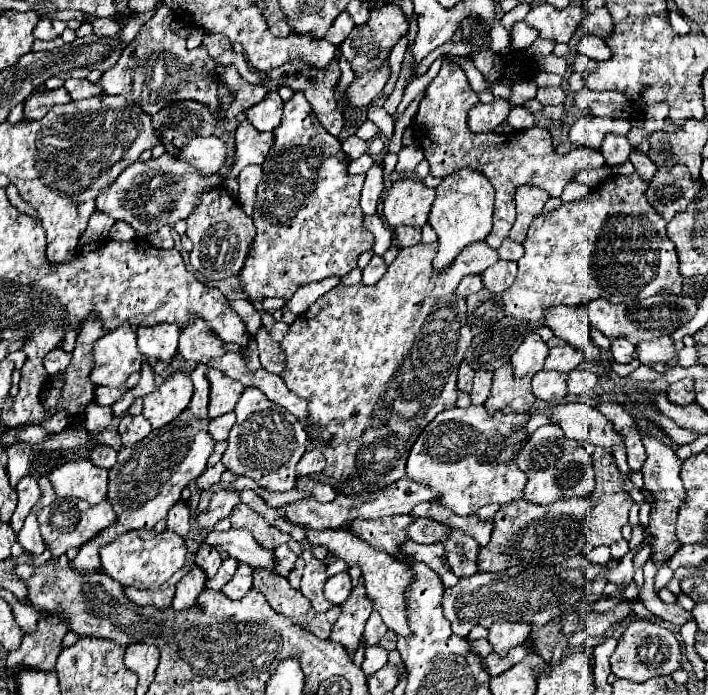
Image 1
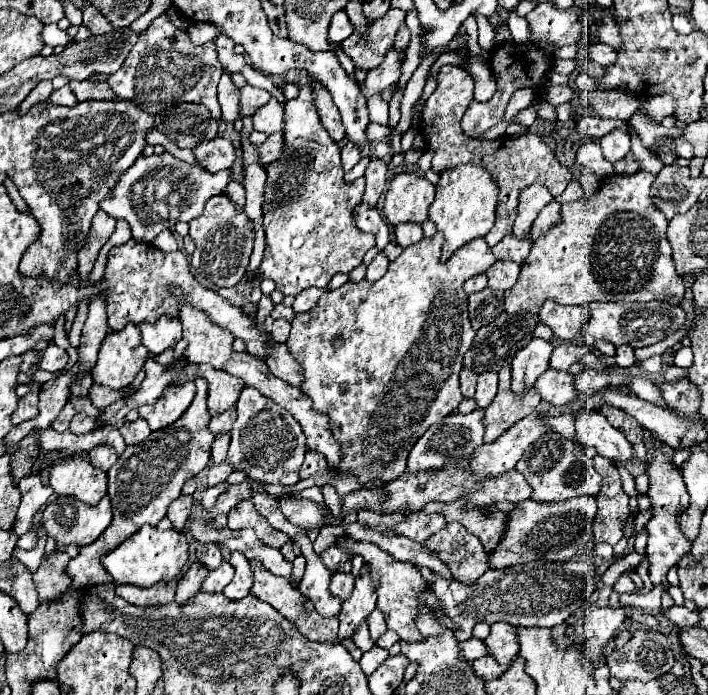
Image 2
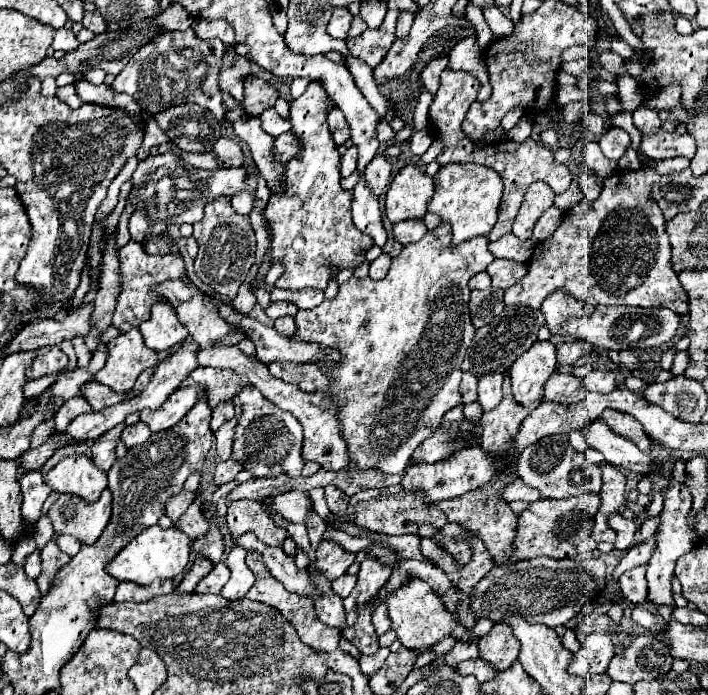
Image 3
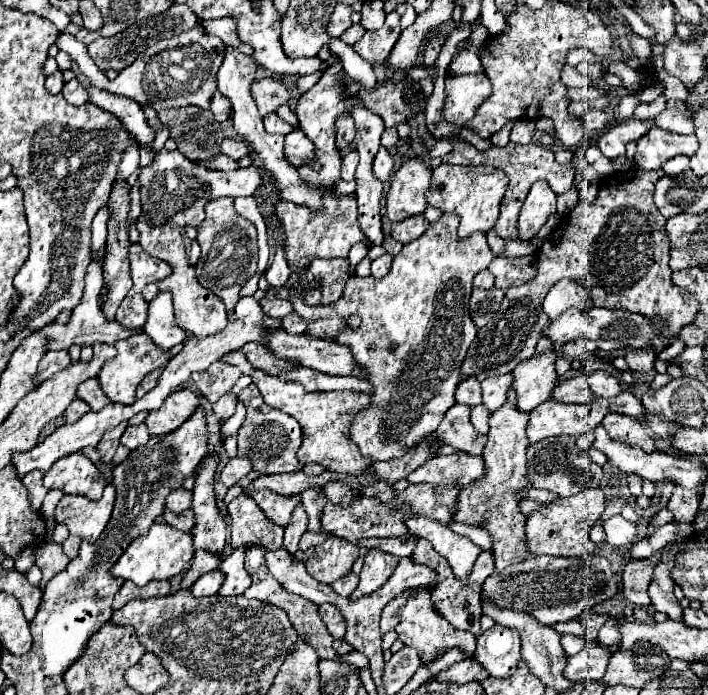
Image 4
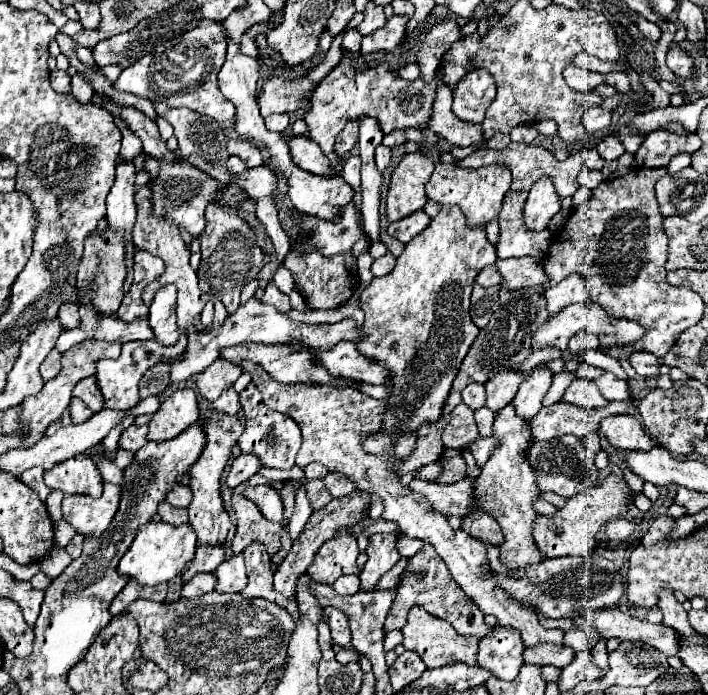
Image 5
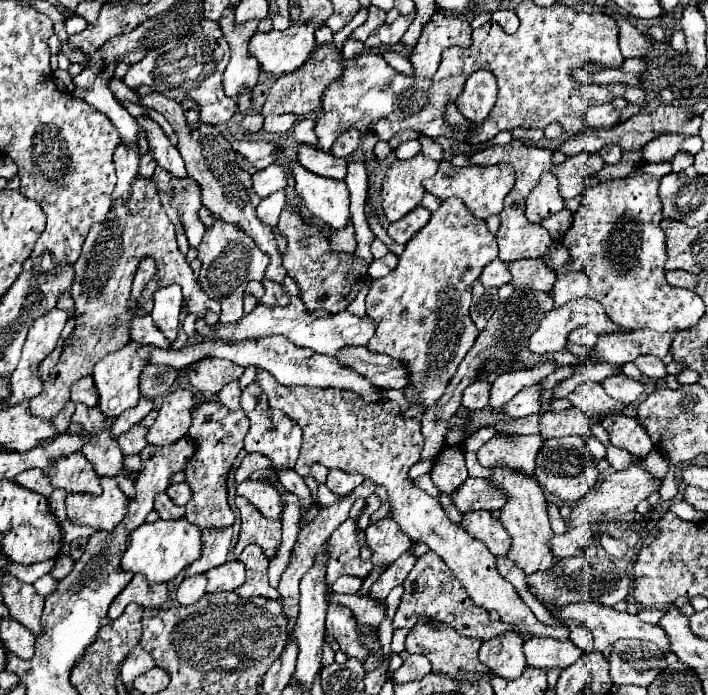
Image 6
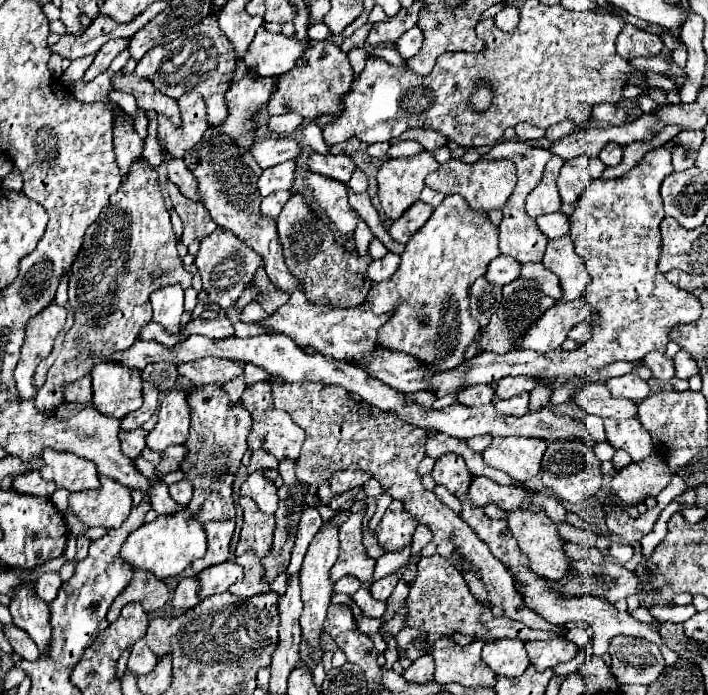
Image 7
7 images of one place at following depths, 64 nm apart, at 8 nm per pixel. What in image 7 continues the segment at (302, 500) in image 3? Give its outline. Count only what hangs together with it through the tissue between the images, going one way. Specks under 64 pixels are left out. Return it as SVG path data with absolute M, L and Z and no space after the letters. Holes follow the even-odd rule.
M260 470L252 472L248 476L248 480L242 484L240 488L242 496L250 496L256 500L258 508L266 514L274 514L278 508L278 496L276 496L276 486L272 484L272 480L266 478L266 474Z

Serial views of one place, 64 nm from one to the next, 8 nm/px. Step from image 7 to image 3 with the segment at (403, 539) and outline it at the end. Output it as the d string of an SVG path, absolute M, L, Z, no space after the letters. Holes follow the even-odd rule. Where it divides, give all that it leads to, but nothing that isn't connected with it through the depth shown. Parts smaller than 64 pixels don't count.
M366 556L364 558L362 568L358 572L358 584L356 584L354 592L344 600L346 624L348 626L352 626L358 620L358 608L362 604L368 604L368 602L376 600L380 588L386 584L390 574L392 574L392 568L382 564L380 560L376 560L376 556Z

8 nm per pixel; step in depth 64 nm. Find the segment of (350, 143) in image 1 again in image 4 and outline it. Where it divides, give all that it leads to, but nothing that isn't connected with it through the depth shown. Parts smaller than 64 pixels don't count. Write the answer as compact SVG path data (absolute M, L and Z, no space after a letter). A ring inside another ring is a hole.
M352 150L352 152L348 152L344 156L344 162L342 162L342 178L344 180L354 180L356 166L358 166L358 152Z

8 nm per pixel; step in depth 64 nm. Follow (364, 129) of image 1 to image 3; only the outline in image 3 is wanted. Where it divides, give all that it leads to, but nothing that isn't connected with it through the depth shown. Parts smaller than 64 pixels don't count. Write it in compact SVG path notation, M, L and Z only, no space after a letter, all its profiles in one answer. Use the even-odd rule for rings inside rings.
M380 122L380 132L378 132L378 140L380 140L380 144L384 146L384 144L392 144L394 142L394 130L390 128L390 124L388 122Z

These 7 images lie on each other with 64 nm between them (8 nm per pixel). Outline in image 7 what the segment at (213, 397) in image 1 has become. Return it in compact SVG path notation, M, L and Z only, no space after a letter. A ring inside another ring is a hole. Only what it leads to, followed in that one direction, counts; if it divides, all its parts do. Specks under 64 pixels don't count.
M202 358L196 362L186 362L176 366L182 376L186 376L192 384L226 384L228 380L236 378L236 374L244 372L242 362L234 362L228 358Z

